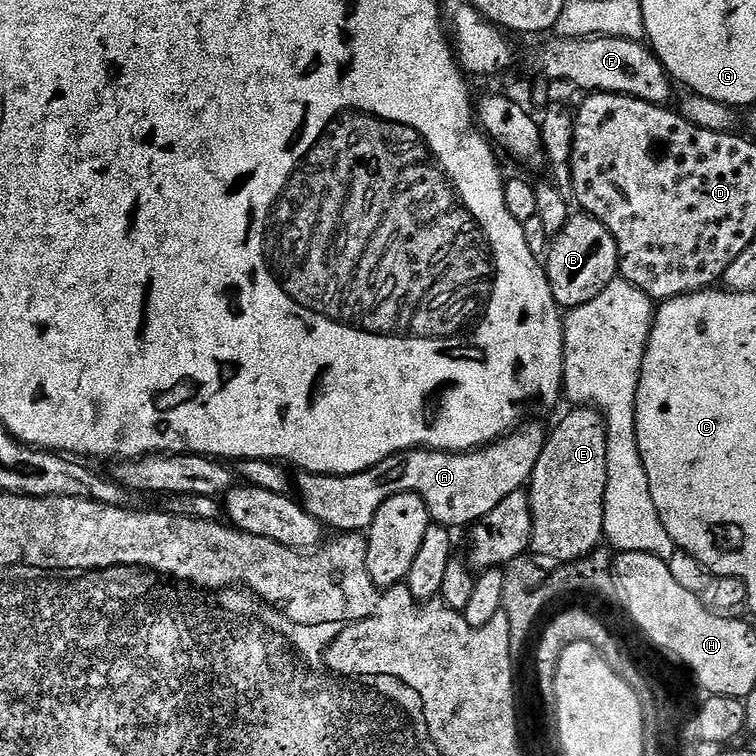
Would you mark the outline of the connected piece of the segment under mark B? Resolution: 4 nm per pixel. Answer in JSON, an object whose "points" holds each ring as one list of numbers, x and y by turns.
{"points":[[587,214,569,215,568,221,556,236,551,237,546,253,546,271,550,290,561,309,577,308,590,298,598,298,610,282,617,279,620,255,616,240,602,222]]}

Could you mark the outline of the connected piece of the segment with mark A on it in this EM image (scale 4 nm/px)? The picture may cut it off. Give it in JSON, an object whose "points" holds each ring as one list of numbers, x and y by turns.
{"points":[[528,422,523,425,519,430,513,430,504,436,501,440,495,440,493,444,486,444,483,448,475,449,471,452,438,452,430,448,412,448,408,452,399,452,390,458,386,458,382,462,378,462,374,466,370,466,366,470,362,470,358,474,346,474,345,476,321,476,315,472,301,471,295,477,294,484,298,489,298,499,304,508,310,514,314,514,314,518,318,518,320,524,324,525,325,529,335,531,340,534,360,534,371,526,374,522,374,514,378,514,378,510,382,506,382,502,386,502,390,498,394,498,400,492,413,492,422,498,422,502,426,502,428,507,429,517,437,524,443,524,449,530,457,530,456,528,467,529,469,526,481,520,486,514,490,514,490,510,494,510,494,506,498,506,498,502,502,502,502,498,510,498,510,494,521,491,527,485,528,481,532,478,532,471,534,466,538,466,538,458,544,449,544,442,546,439,546,428,540,424,532,424]]}

